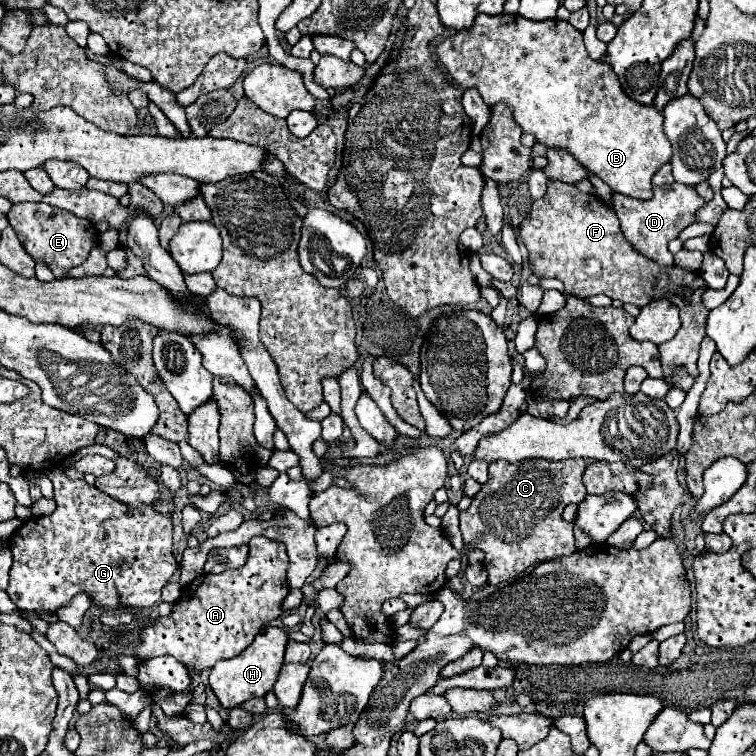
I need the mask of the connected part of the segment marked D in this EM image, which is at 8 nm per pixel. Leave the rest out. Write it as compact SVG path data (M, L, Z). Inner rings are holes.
M673 182L671 186L655 186L655 194L649 200L637 200L637 198L627 198L623 194L613 192L613 210L617 212L621 220L621 230L625 238L631 242L631 246L641 252L643 256L659 262L659 266L671 266L673 264L673 254L667 250L667 242L677 238L677 234L693 224L693 216L697 208L705 204L703 198L691 188Z

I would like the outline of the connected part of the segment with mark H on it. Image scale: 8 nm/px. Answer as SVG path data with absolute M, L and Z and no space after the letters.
M265 626L253 640L247 650L243 650L239 656L229 658L229 660L219 660L209 674L209 686L219 698L221 706L225 708L235 708L243 704L245 700L265 696L273 684L277 682L277 674L283 666L283 656L285 656L285 646L289 642L289 634L283 628L277 626Z

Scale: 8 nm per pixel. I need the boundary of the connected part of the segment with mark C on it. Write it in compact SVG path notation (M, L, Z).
M567 458L567 460L523 460L519 464L509 464L505 460L497 460L489 464L489 480L481 486L481 490L471 498L467 510L459 510L459 528L463 532L463 540L471 542L477 532L483 532L483 540L477 544L485 552L485 570L489 572L487 584L499 584L515 578L529 566L563 558L575 552L575 538L573 538L573 524L561 518L563 508L573 502L581 502L587 492L581 482L581 474L587 466L583 458Z

